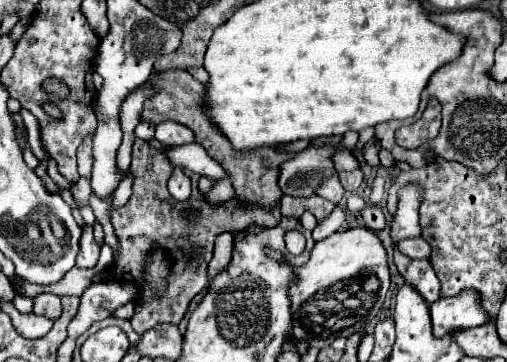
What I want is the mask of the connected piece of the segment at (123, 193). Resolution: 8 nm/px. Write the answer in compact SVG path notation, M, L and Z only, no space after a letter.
M128 171L126 178L121 182L121 184L119 184L117 190L115 190L113 194L113 199L109 209L110 217L115 210L123 207L128 202L132 193L133 180L133 175Z

